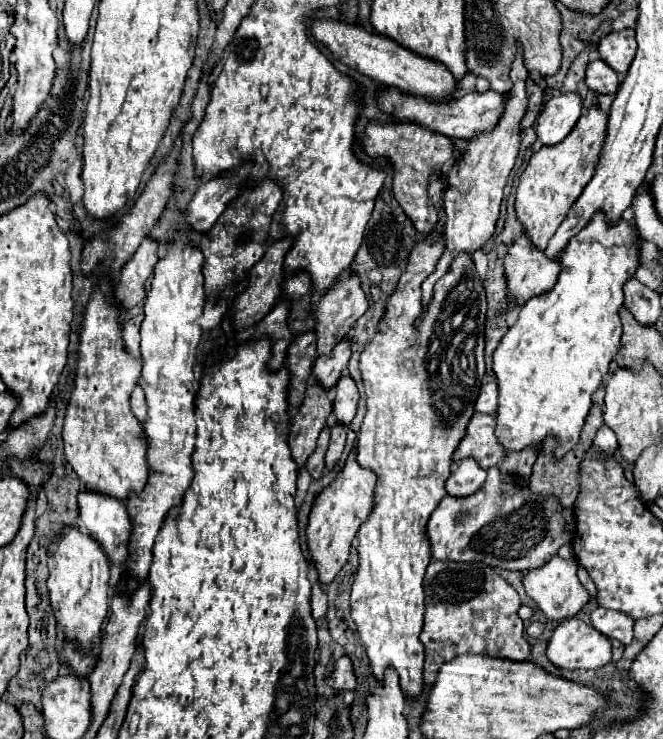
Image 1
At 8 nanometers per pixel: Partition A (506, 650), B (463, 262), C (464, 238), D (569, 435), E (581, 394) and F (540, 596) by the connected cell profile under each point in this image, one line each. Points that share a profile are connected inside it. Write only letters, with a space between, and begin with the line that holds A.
A
B
C
D E
F

